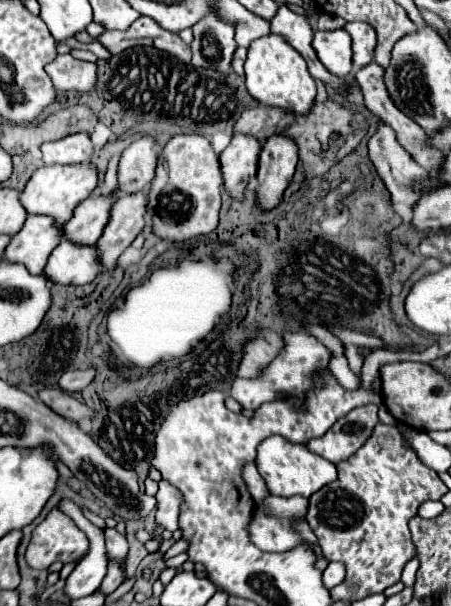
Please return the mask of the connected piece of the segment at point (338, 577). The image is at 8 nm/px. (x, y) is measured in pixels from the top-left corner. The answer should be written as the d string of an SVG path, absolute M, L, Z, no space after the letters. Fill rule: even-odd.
M328 563L328 567L322 573L324 587L326 589L332 589L332 587L340 585L344 581L344 575L346 575L346 569L344 569L342 563Z

